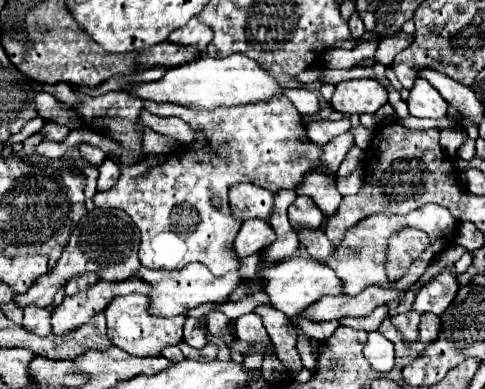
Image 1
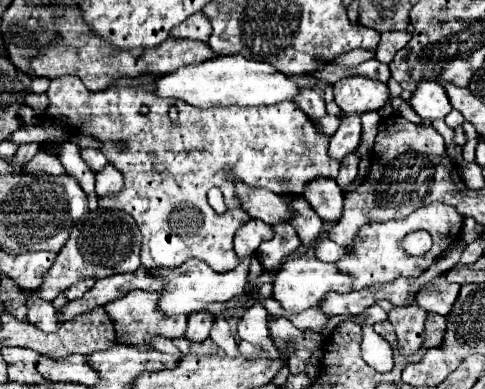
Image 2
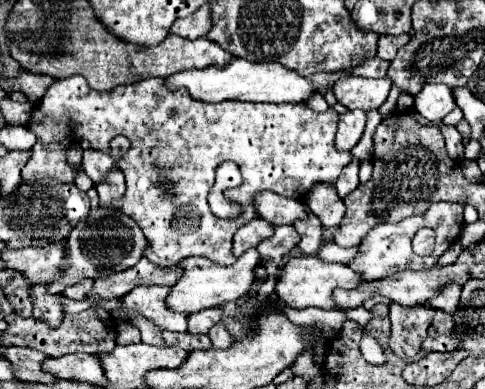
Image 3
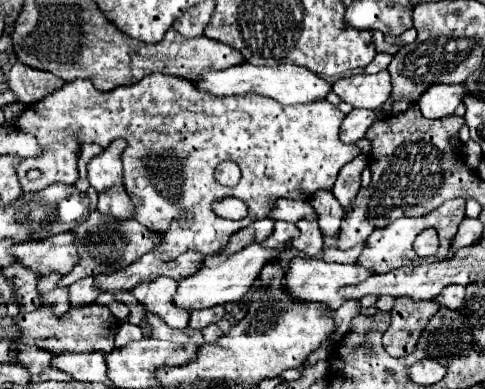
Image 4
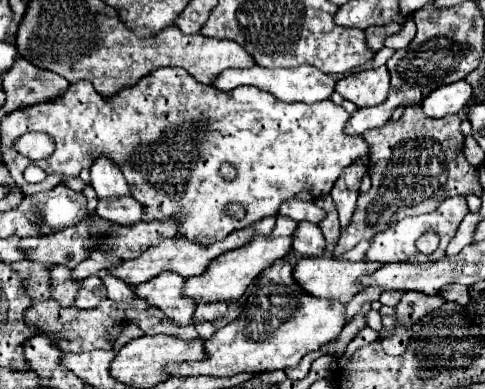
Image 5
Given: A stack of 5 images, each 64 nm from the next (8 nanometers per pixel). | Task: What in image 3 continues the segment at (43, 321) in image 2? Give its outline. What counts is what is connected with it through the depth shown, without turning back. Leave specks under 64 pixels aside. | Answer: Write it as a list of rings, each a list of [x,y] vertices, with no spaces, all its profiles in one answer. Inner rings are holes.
[[[44,284],[32,286],[30,294],[32,294],[32,318],[44,320],[48,326],[60,326],[62,324],[62,296],[48,296],[48,292],[44,292]]]

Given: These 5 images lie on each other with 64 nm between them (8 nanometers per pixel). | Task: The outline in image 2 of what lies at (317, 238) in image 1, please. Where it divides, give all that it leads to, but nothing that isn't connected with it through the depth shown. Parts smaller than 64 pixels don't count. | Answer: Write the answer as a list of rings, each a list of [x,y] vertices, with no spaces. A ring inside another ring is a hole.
[[[318,238],[310,250],[322,262],[336,262],[336,260],[340,260],[346,254],[346,248],[338,246],[336,242],[332,242],[328,238]]]

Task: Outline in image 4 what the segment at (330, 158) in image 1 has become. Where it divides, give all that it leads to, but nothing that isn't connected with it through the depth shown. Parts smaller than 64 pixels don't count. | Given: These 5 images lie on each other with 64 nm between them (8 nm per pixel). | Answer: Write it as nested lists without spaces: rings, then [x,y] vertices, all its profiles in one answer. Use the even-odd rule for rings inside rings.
[[[352,110],[346,118],[344,118],[344,122],[342,122],[342,126],[340,126],[340,140],[344,142],[344,144],[354,144],[354,142],[358,142],[360,138],[364,138],[364,134],[366,134],[366,130],[374,124],[374,122],[378,122],[380,118],[376,118],[376,112],[374,110]]]

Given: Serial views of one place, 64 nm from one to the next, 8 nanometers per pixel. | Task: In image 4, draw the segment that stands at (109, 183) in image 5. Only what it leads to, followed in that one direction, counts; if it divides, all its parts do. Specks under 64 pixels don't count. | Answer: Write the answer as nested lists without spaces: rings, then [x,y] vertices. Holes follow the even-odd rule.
[[[117,139],[102,154],[94,156],[88,162],[88,180],[98,192],[108,190],[110,186],[122,182],[120,156],[124,148],[126,148],[126,142],[123,139]]]

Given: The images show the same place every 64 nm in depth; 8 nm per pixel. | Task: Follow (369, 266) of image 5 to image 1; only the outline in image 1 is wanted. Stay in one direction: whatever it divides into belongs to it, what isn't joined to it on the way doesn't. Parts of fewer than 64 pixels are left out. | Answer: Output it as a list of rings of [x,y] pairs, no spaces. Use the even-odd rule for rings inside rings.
[[[290,256],[284,258],[272,266],[262,268],[260,282],[264,284],[264,292],[270,298],[270,306],[280,312],[296,312],[296,316],[320,300],[322,296],[338,296],[342,294],[342,284],[338,276],[332,272],[332,268],[312,260],[310,256]]]

